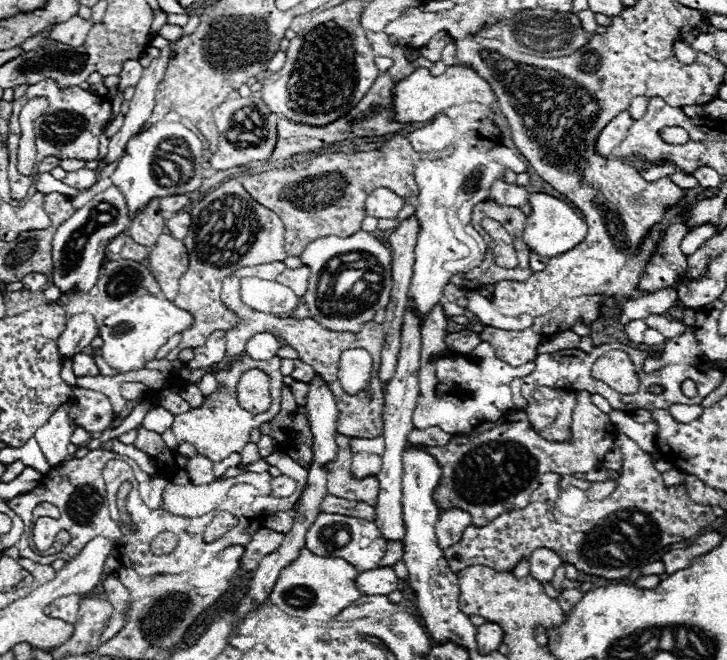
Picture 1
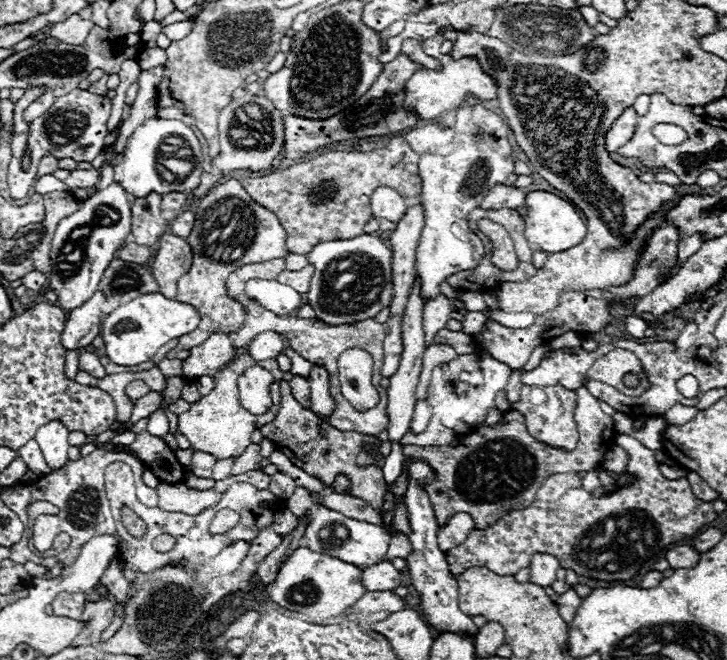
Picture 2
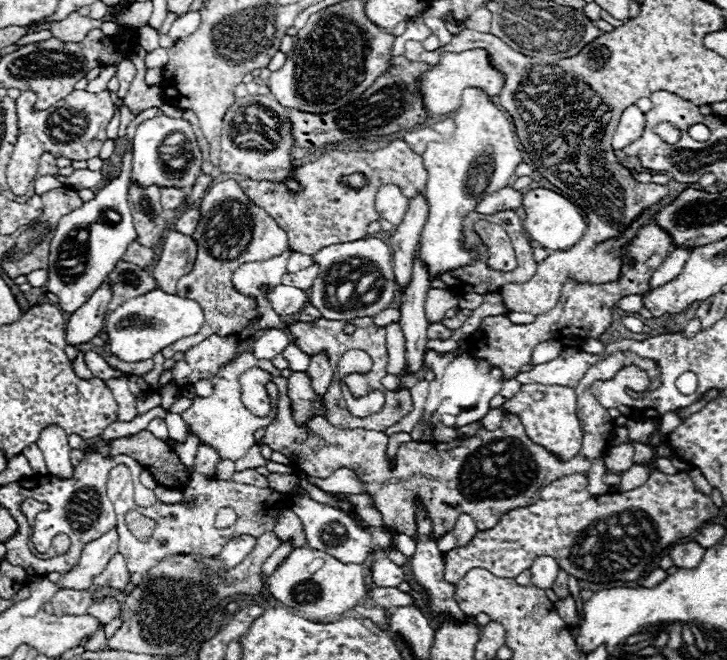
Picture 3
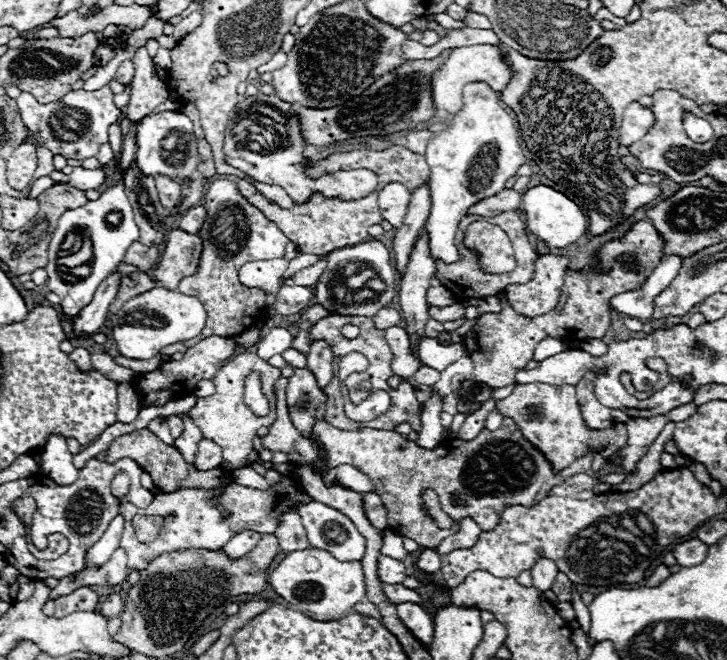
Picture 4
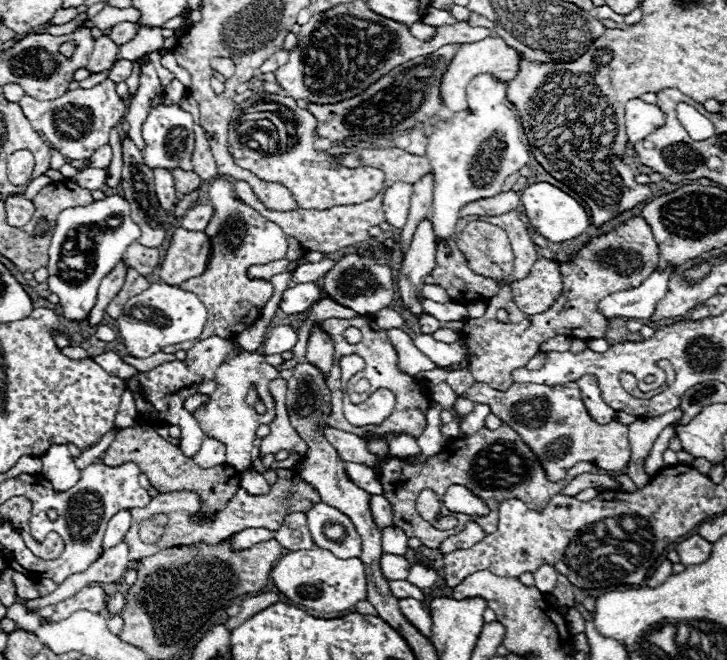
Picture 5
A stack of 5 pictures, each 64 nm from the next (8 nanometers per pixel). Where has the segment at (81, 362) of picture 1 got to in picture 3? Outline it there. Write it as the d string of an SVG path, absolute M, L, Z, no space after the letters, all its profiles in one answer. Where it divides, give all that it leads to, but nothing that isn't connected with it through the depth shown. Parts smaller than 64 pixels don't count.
M86 352L86 354L84 354L84 362L86 362L86 366L92 370L92 376L96 376L96 378L100 378L100 380L108 380L108 378L120 376L120 372L118 372L118 370L112 370L112 368L106 364L106 360L104 360L100 354L96 354L96 352Z

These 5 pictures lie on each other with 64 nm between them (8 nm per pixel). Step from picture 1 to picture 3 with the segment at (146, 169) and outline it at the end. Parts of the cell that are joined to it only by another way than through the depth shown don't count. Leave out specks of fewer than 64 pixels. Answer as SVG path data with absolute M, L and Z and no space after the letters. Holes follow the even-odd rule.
M156 116L150 120L144 120L134 134L132 140L132 172L130 172L130 182L136 182L142 188L148 188L152 184L156 184L158 188L186 188L186 186L194 186L198 174L200 174L200 164L202 164L202 154L198 150L196 144L196 136L192 132L192 126L186 120L176 120L176 118L166 118L166 116ZM172 132L180 132L184 136L184 142L180 144L180 152L178 156L188 158L188 168L186 170L170 170L162 160L160 160L160 146L164 144L164 140L172 134Z

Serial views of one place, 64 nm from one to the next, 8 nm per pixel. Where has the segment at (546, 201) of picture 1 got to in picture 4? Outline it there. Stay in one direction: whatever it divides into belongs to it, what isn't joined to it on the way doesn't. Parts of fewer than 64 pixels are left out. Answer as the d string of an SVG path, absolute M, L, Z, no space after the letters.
M534 186L522 194L522 208L526 212L526 228L530 234L534 234L538 240L546 242L554 248L564 248L580 240L580 236L588 228L588 218L584 212L564 194L548 188L548 186Z

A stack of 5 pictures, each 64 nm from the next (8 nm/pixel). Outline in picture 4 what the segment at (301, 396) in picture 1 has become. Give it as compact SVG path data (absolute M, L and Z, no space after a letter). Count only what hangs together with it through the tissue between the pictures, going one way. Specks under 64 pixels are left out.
M296 368L286 390L290 418L304 436L312 434L314 422L320 418L320 408L326 404L326 394L318 388L314 374L308 368Z

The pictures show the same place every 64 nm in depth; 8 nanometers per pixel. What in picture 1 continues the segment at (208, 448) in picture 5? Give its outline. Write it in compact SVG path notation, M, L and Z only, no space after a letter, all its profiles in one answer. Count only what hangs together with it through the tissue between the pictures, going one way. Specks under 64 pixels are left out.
M198 454L194 458L190 458L186 462L186 474L190 478L192 484L200 486L200 484L210 484L214 480L214 470L212 470L212 460L208 460L206 456Z

